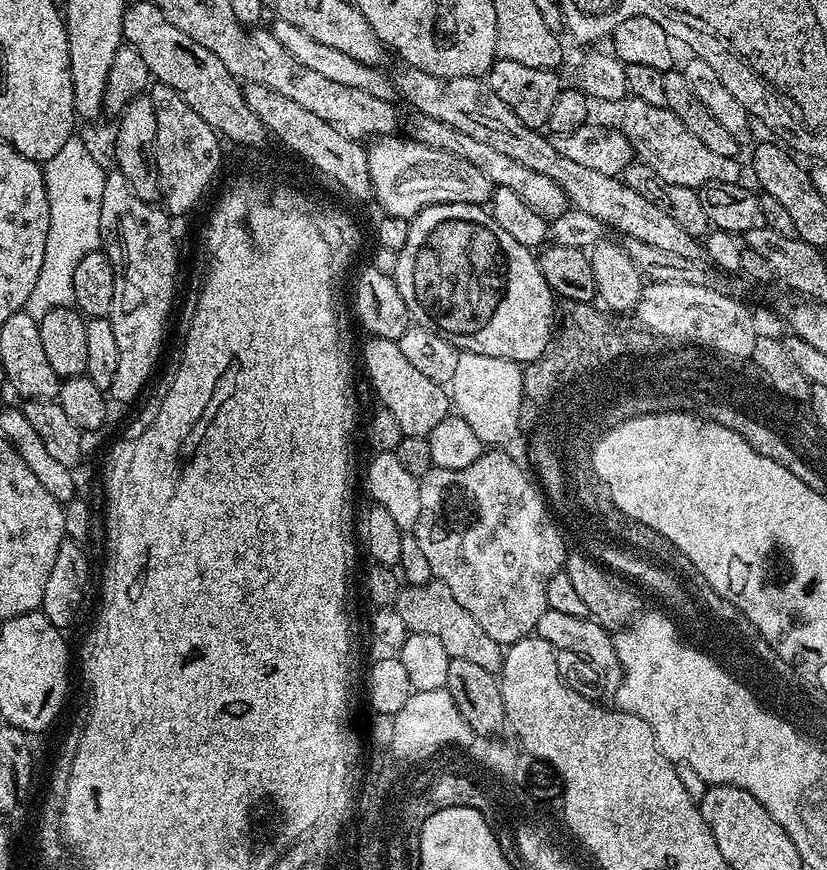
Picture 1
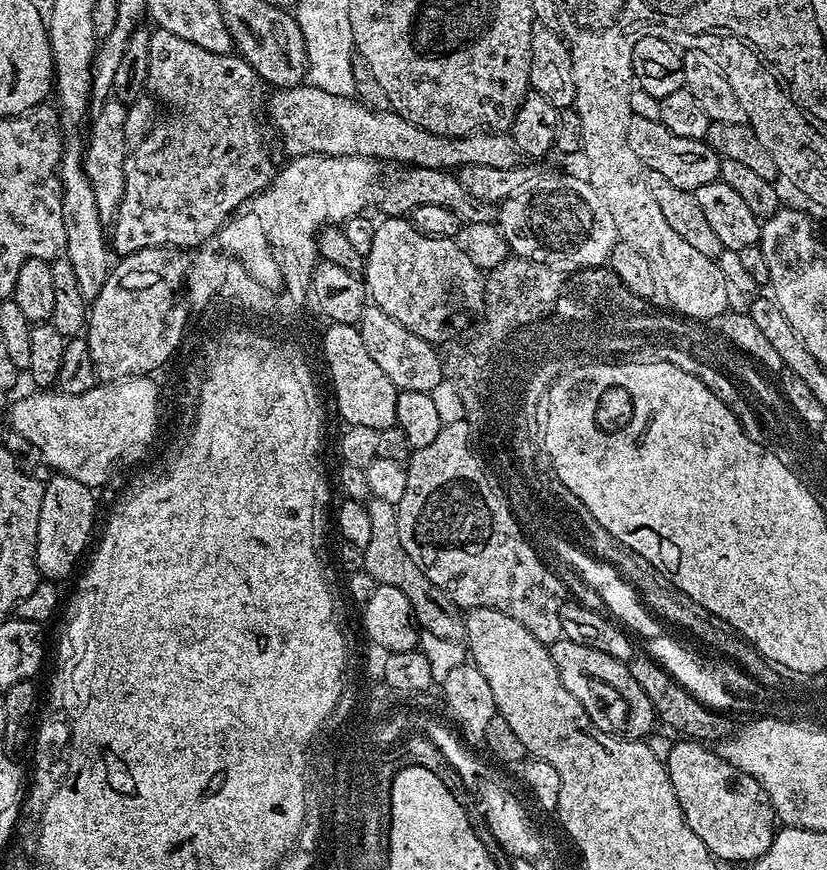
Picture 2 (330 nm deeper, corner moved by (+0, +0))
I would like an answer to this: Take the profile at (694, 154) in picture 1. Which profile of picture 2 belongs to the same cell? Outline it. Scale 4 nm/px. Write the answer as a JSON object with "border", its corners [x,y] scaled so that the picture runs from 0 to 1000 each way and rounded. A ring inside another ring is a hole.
{"border":[[[764,133],[762,145],[757,149],[757,159],[762,163],[762,172],[771,177],[771,182],[785,199],[805,205],[805,209],[825,218],[840,221],[844,214],[854,214],[871,206],[873,180],[855,163],[813,154],[797,138]]]}

